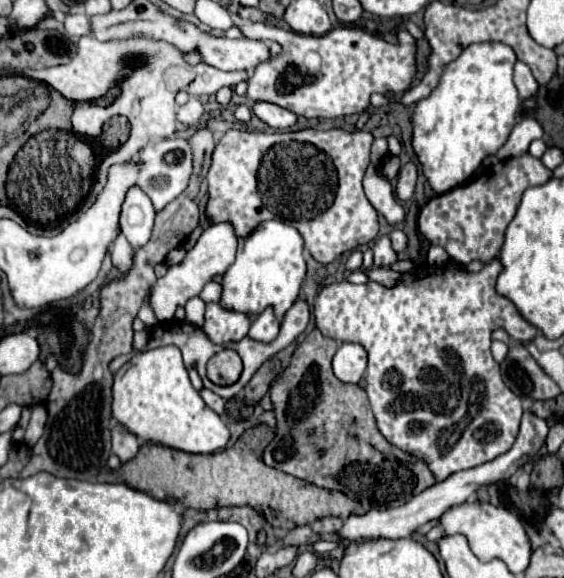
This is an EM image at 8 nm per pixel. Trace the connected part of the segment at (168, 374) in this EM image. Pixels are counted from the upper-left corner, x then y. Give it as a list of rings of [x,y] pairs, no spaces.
[[[177,347],[137,353],[115,379],[111,409],[113,419],[139,439],[185,453],[215,453],[229,441],[229,429],[223,419],[193,389]]]

